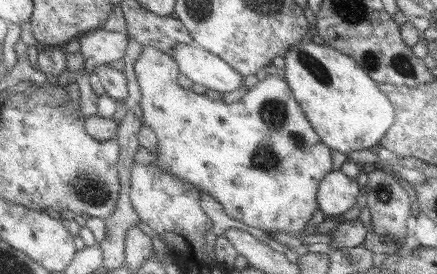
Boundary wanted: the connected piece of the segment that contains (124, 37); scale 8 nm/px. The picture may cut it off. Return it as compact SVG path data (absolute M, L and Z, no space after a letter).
M103 28L80 37L81 53L85 57L89 75L101 66L124 60L129 51L129 40L127 31L111 33Z

